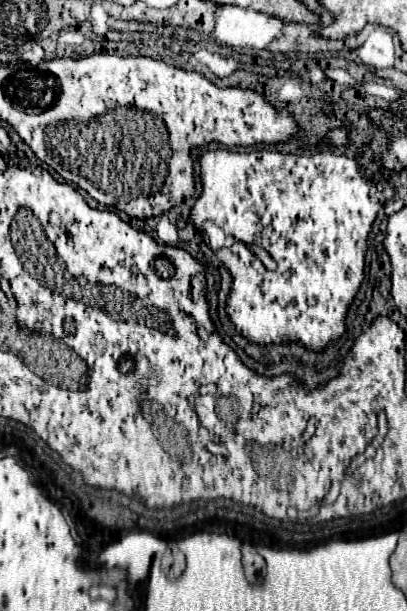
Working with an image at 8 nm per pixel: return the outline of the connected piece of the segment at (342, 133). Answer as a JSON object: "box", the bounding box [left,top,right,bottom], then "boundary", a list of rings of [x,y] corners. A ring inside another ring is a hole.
{"box":[327,126,349,146],"boundary":[[[339,126],[327,132],[329,144],[331,146],[347,146],[349,144],[349,128],[347,126]]]}

